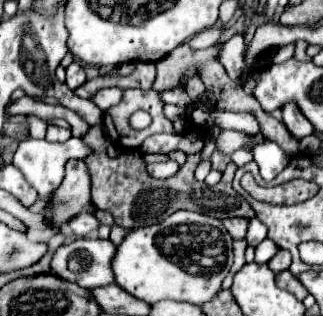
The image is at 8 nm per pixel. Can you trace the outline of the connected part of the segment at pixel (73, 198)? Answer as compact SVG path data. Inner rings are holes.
M68 159L66 177L60 187L50 195L48 209L48 221L52 229L60 229L64 223L68 223L68 219L72 219L72 215L94 211L90 199L90 175L84 161Z

